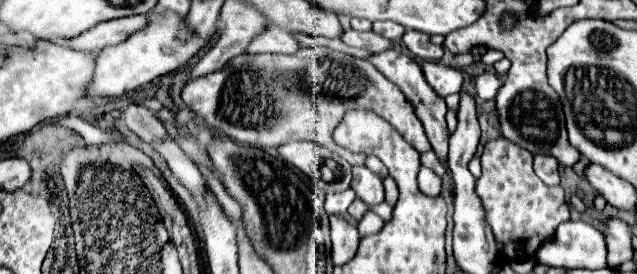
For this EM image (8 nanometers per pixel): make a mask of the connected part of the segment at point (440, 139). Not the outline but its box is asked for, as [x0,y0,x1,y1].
[367,50,452,178]

